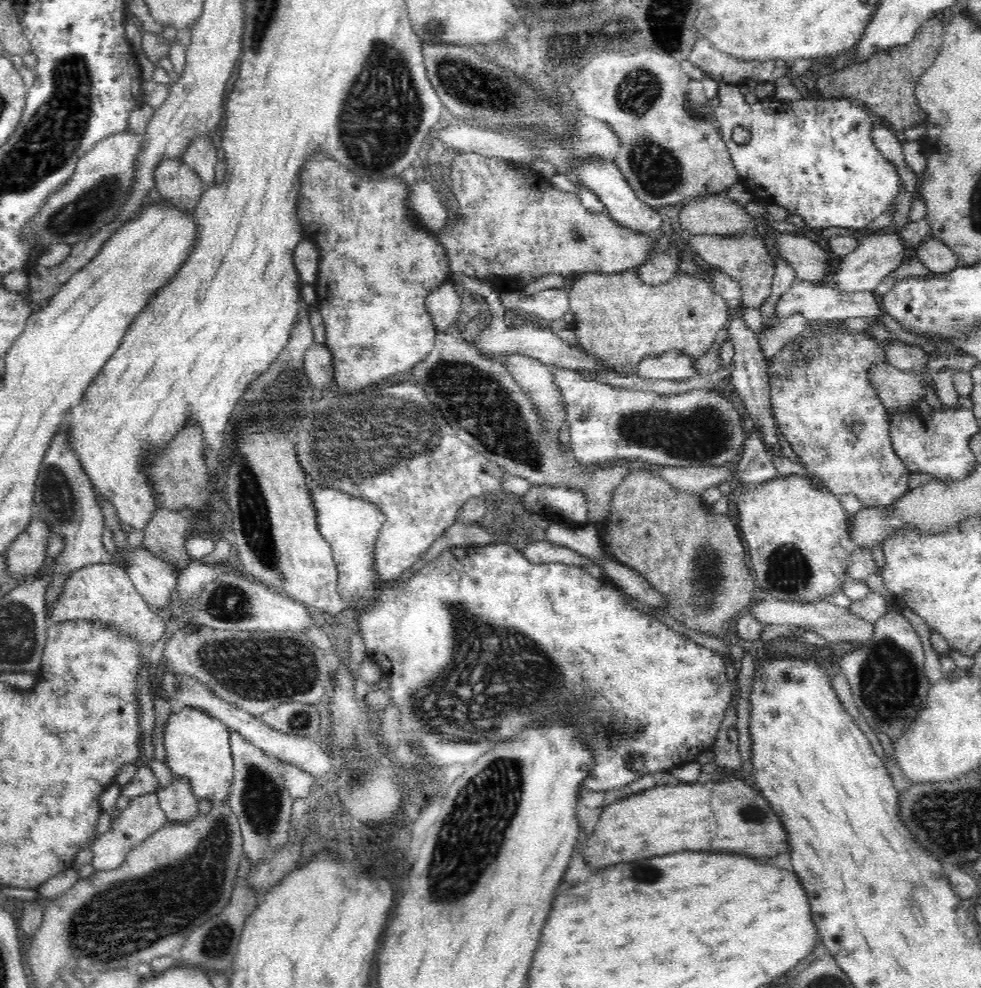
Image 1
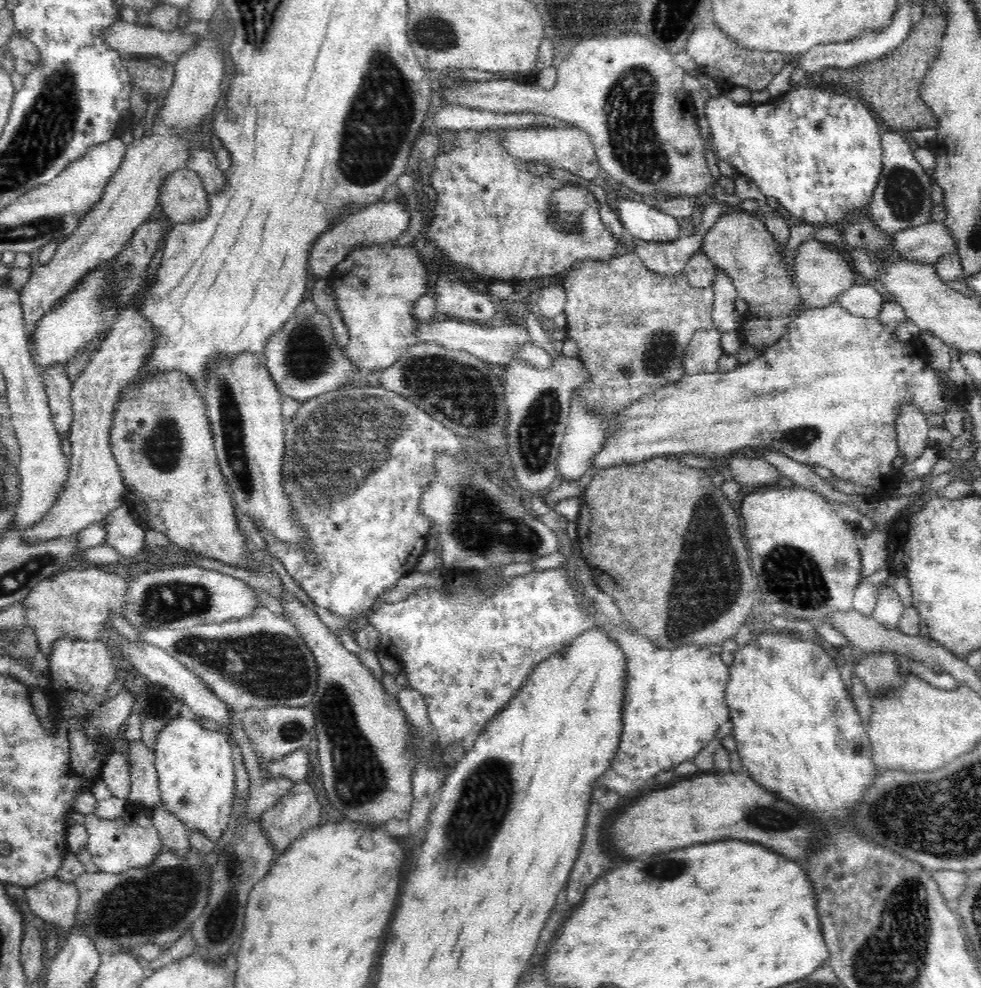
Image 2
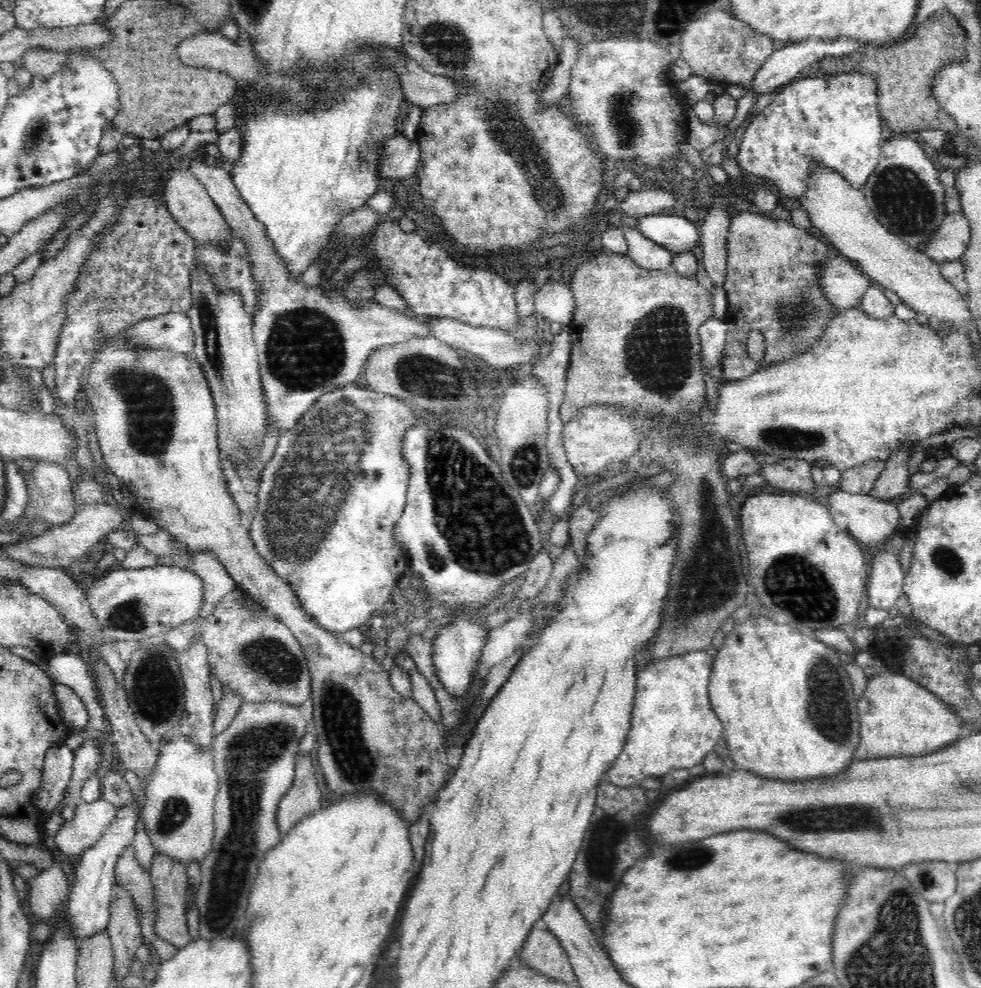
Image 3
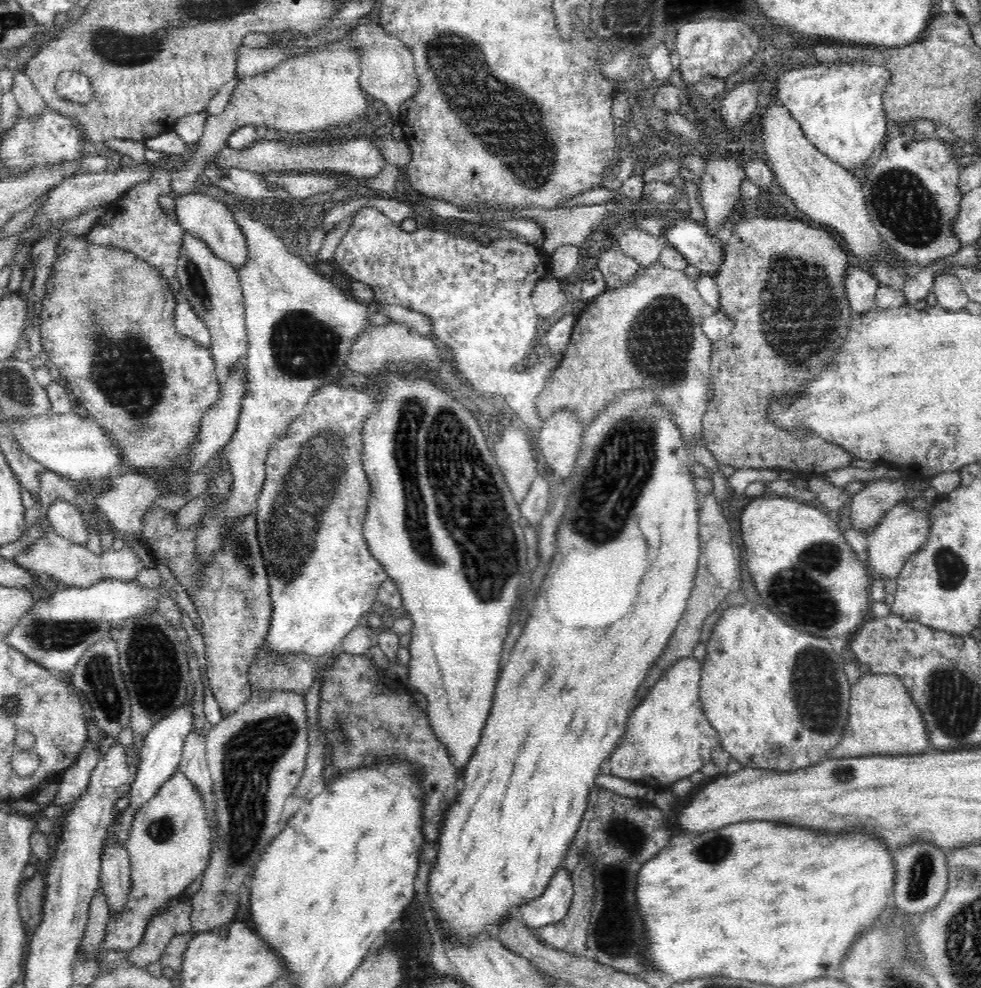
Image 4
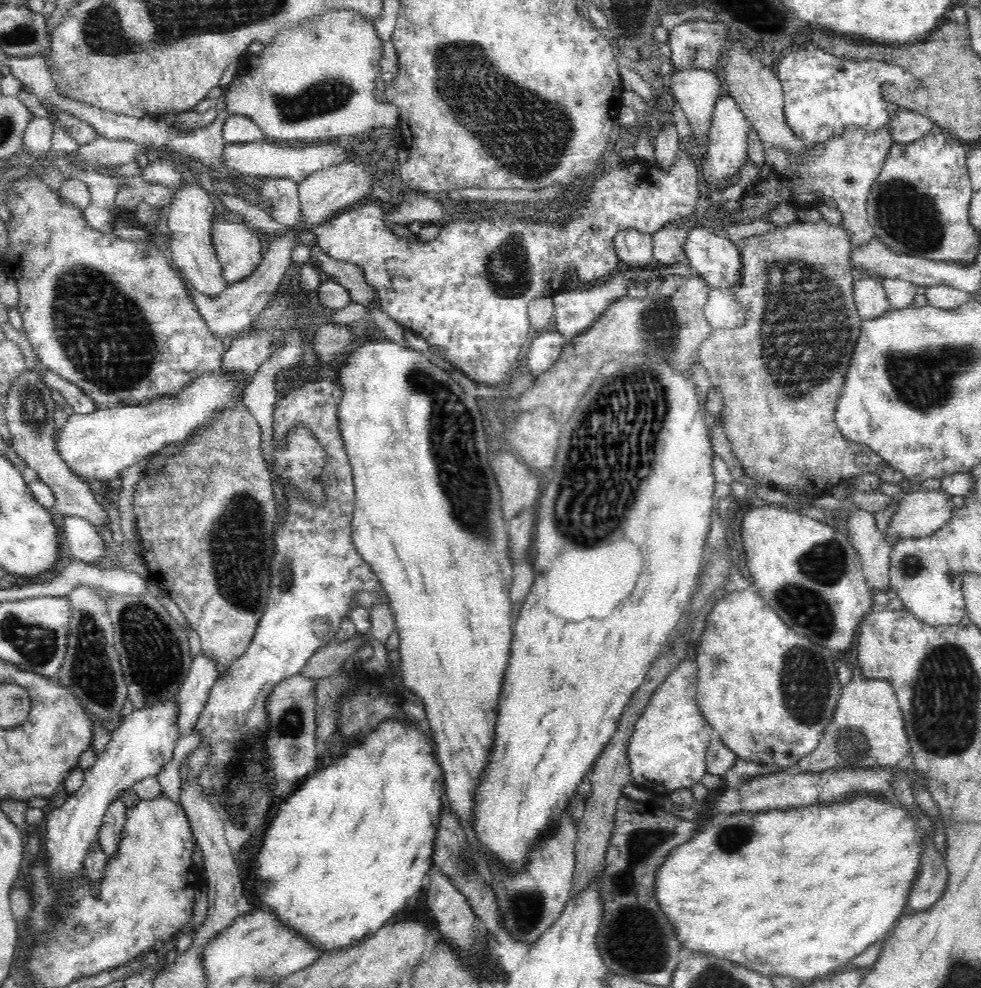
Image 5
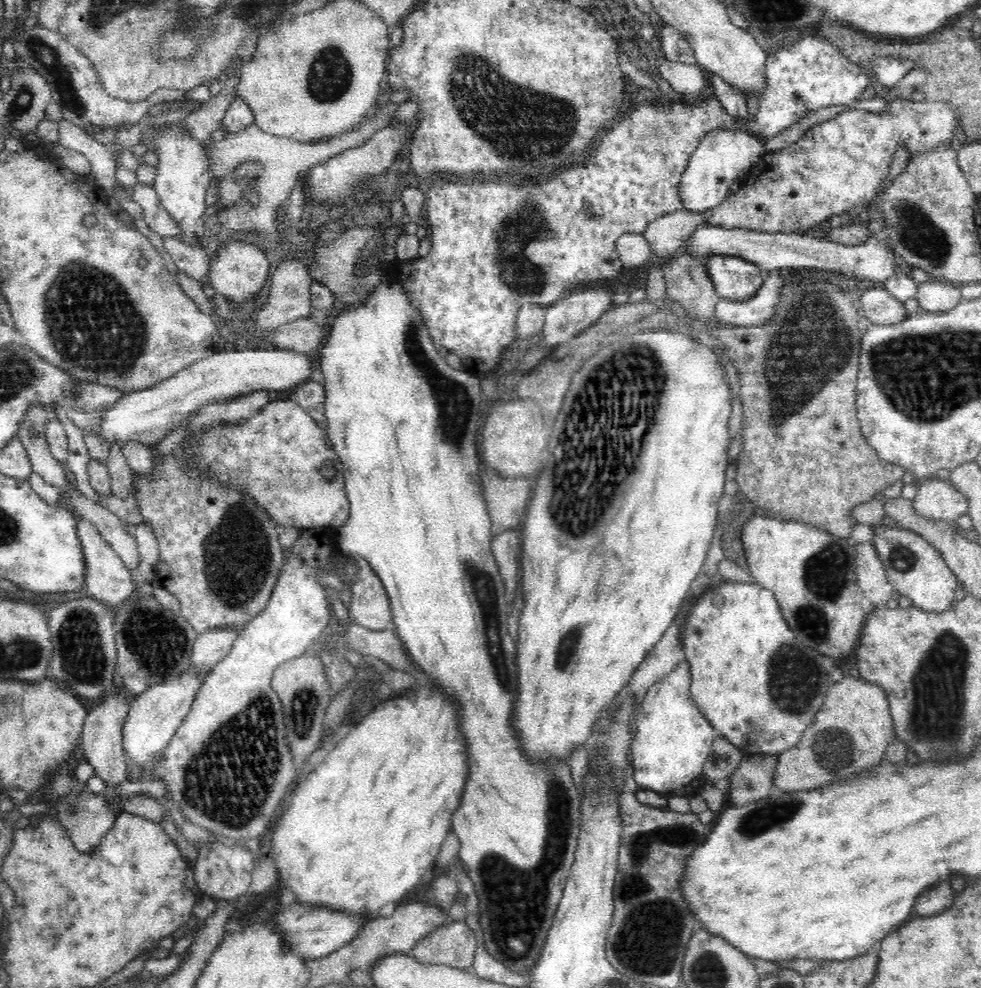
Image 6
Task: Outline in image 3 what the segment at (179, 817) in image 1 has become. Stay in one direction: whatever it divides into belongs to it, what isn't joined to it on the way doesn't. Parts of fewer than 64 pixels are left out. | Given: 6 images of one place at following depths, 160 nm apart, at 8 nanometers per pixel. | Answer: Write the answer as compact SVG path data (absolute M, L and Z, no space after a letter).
M156 850L151 860L151 875L155 890L155 904L158 906L158 915L155 916L155 932L158 938L174 944L179 949L184 948L191 941L188 923L186 923L187 906L184 901L189 884L186 864Z

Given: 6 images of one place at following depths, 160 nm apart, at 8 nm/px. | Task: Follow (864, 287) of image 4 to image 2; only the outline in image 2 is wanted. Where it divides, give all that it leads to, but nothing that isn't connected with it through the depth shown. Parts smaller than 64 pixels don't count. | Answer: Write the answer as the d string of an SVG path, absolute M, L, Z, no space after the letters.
M816 238L807 239L798 244L796 250L795 285L799 289L798 306L802 310L831 305L844 290L855 285L852 266L835 250L829 251L825 243Z

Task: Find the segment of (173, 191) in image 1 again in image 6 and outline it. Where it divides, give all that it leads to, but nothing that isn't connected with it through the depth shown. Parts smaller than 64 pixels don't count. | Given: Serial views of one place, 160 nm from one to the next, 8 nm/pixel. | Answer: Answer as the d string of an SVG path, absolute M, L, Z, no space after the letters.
M232 240L216 248L215 258L210 260L209 282L217 294L225 296L236 304L246 304L264 286L268 270L270 270L270 261L264 250L253 244L250 246L247 242Z

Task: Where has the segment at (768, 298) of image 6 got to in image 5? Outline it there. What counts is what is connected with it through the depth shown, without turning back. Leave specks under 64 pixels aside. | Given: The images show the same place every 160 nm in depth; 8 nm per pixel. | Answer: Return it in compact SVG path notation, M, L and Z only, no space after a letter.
M714 289L709 293L704 315L712 330L728 330L744 326L747 310L725 292Z

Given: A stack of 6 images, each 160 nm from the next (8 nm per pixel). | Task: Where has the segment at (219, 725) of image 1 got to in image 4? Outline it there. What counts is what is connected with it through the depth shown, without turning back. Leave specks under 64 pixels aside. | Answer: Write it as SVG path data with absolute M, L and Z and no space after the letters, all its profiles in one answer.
M182 769L160 787L160 790L135 814L127 842L132 869L132 892L124 918L110 920L104 938L106 952L132 950L142 942L146 922L156 915L168 900L180 896L188 884L200 880L209 865L211 830L205 800L199 788Z

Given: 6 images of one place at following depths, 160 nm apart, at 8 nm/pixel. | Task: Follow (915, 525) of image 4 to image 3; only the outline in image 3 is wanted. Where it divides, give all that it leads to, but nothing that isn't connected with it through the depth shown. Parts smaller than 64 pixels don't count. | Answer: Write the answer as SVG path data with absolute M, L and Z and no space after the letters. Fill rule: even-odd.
M814 464L810 468L810 475L812 475L812 481L816 485L817 498L824 502L832 512L838 512L847 517L847 530L859 544L866 544L870 548L870 552L873 552L878 544L882 544L886 540L886 535L896 532L898 520L900 520L897 503L880 501L871 494L847 493L838 485L829 486L825 482L823 469L814 466ZM883 552L873 561L870 584L867 586L867 598L874 608L889 612L895 608L902 596L905 575L898 557L892 552Z

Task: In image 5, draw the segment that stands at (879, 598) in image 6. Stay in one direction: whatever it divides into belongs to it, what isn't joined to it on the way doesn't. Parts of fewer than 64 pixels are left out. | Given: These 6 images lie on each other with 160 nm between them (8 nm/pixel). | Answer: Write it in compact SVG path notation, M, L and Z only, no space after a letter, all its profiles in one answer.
M853 508L847 520L848 537L861 558L870 590L887 592L890 586L891 558L888 543L876 525L875 513Z

